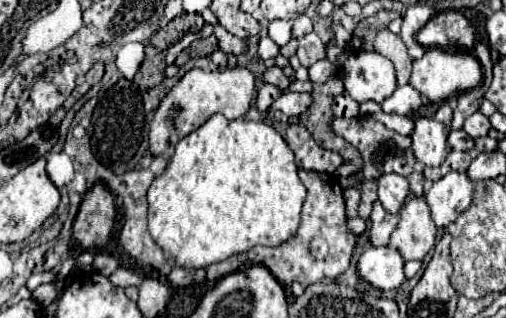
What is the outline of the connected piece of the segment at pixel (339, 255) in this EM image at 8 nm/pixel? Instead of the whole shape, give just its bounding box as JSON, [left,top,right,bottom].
[207,169,355,287]

